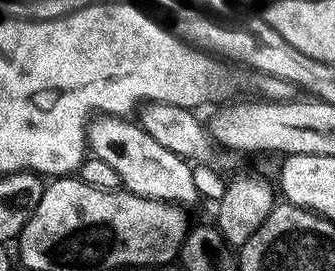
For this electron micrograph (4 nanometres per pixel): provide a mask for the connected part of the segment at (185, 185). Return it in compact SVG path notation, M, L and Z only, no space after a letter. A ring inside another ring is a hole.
M104 114L92 117L87 129L87 148L91 155L107 162L119 174L124 191L134 192L143 198L162 200L168 204L190 206L189 204L198 203L199 197L193 164L184 160L179 154L167 150L167 146L155 142L155 138L151 138L151 134L147 134L147 130L143 130L140 123L133 121L132 124L131 121L132 119L123 116L107 116Z

